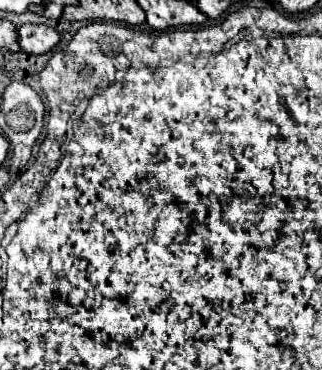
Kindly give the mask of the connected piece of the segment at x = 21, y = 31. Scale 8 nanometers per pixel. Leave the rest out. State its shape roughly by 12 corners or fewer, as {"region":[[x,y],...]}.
{"region":[[21,25],[17,39],[25,53],[41,55],[59,43],[49,25]]}

